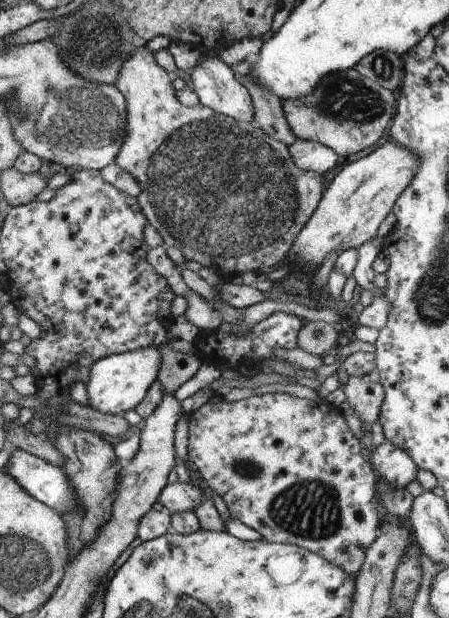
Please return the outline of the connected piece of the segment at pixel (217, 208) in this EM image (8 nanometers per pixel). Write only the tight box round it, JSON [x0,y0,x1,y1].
[114,42,327,281]

